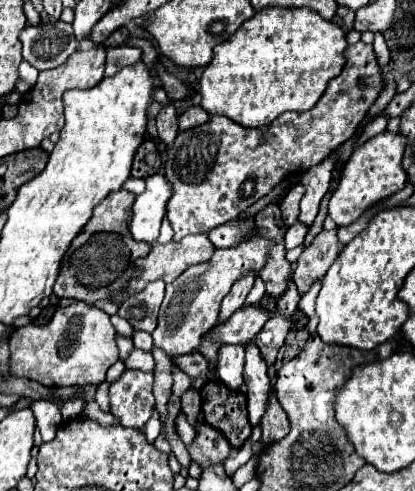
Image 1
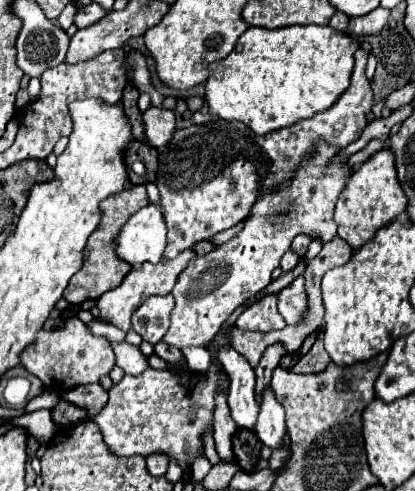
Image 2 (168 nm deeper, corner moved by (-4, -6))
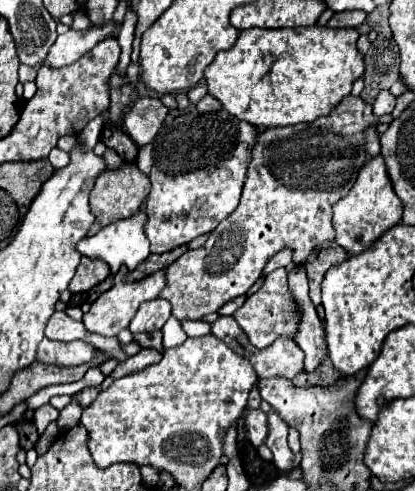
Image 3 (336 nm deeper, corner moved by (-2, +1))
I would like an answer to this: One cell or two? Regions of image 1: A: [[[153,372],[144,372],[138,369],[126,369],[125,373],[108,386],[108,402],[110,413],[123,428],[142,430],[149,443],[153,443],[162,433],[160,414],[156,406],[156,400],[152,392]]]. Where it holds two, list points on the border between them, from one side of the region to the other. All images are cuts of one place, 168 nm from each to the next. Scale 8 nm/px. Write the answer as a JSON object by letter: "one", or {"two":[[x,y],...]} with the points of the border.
{"A":{"two":[[154,407],[149,419],[143,426],[143,430]]}}

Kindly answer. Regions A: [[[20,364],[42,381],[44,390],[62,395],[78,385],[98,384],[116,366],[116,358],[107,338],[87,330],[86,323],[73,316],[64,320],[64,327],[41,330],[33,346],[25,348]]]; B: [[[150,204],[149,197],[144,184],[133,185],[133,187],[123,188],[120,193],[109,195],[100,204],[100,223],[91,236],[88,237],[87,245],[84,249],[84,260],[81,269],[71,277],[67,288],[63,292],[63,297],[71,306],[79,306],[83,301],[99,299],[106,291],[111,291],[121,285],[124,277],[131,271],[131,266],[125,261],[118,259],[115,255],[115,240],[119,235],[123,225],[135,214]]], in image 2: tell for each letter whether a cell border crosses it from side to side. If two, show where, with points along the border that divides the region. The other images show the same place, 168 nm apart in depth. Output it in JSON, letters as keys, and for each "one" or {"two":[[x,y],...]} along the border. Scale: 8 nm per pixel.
{"A":"one","B":"one"}

